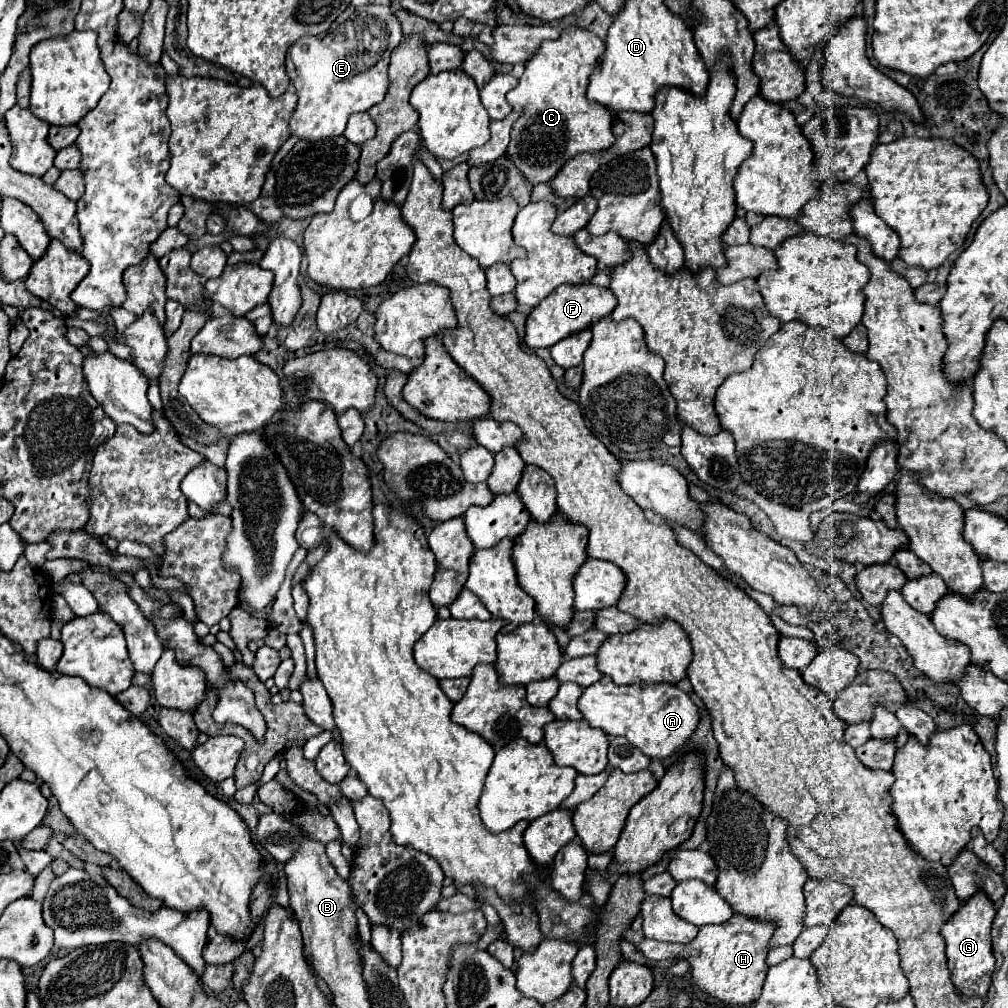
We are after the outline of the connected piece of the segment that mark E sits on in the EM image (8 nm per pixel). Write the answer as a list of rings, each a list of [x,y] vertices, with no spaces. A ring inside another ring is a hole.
[[[368,4],[362,8],[348,8],[326,34],[306,36],[292,44],[290,58],[296,66],[294,88],[298,104],[290,120],[290,136],[314,142],[340,136],[346,128],[344,138],[358,146],[374,138],[376,126],[366,110],[378,104],[386,94],[390,52],[400,44],[400,40],[400,22],[392,14],[392,6]],[[354,36],[358,38],[354,40]]]

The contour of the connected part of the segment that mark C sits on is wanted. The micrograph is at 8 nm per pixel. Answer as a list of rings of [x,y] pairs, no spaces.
[[[566,26],[556,40],[544,40],[540,44],[540,48],[526,60],[524,64],[526,70],[520,76],[518,86],[506,94],[510,106],[516,112],[520,112],[520,118],[512,126],[512,140],[508,146],[508,154],[530,184],[548,182],[562,168],[562,164],[576,154],[604,150],[610,148],[610,144],[614,144],[610,112],[606,112],[606,106],[590,102],[586,98],[586,84],[598,56],[602,54],[602,48],[604,42],[596,34],[580,26]]]

